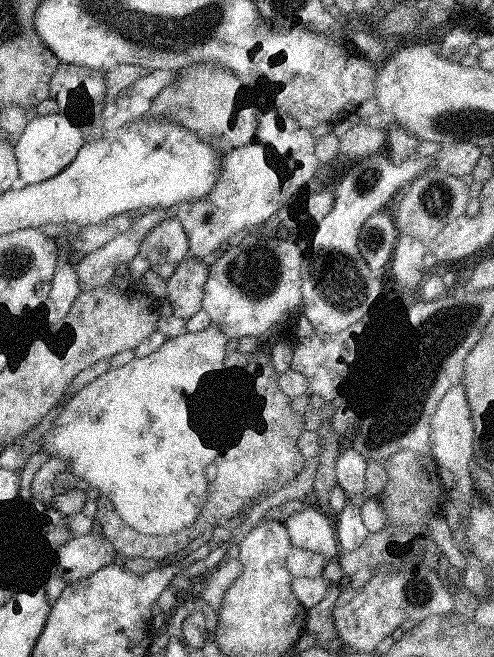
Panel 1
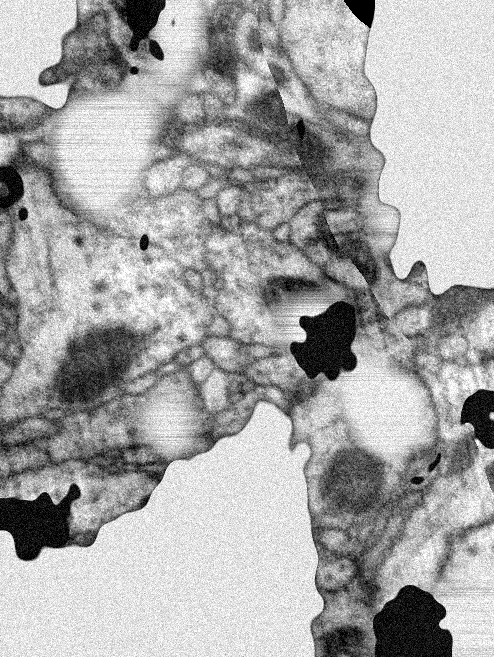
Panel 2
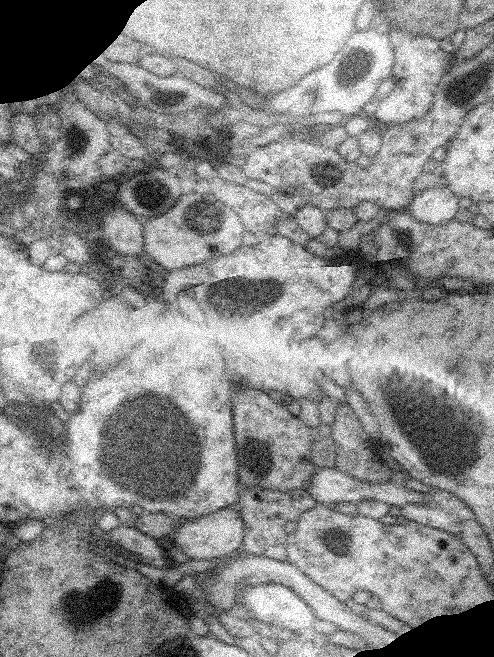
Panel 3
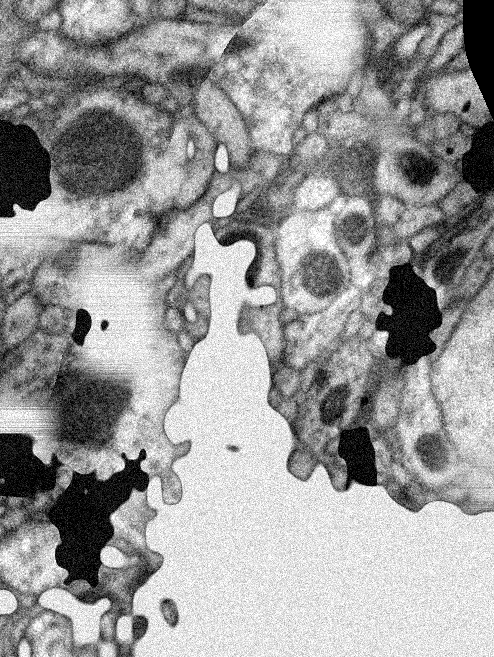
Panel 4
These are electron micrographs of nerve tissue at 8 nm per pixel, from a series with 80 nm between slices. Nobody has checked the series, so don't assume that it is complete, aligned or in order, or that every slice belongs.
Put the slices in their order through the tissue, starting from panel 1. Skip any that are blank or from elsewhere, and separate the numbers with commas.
1, 2, 4, 3

